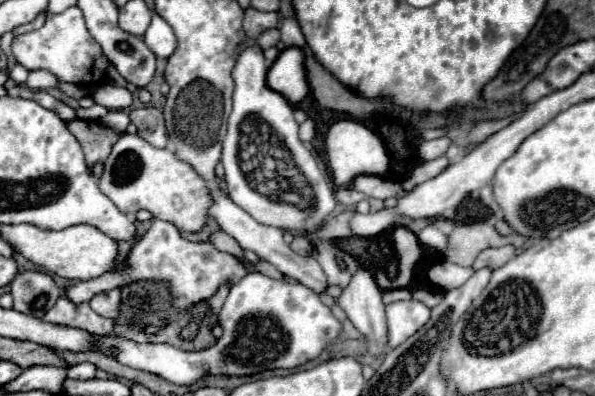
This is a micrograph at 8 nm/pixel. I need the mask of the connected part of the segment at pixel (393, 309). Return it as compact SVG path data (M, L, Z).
M396 301L386 307L390 347L398 347L430 321L432 309L422 301Z

